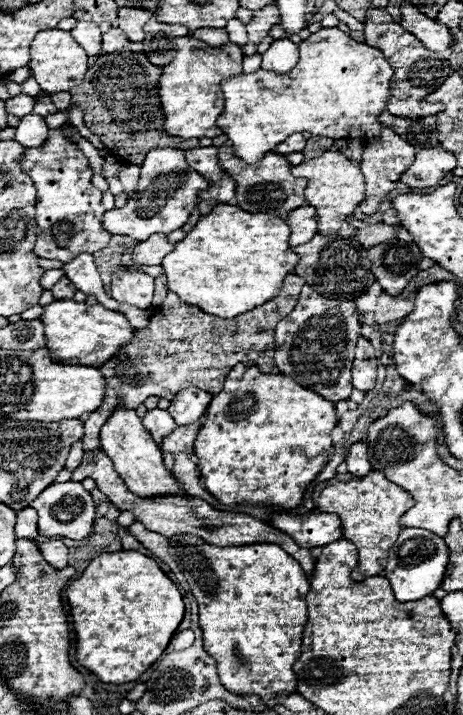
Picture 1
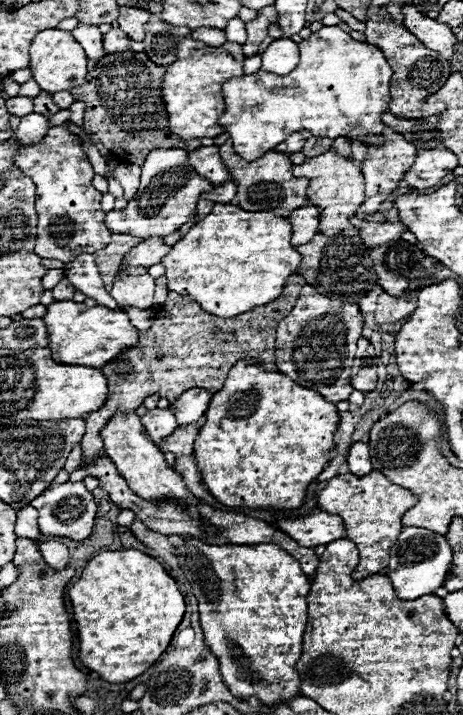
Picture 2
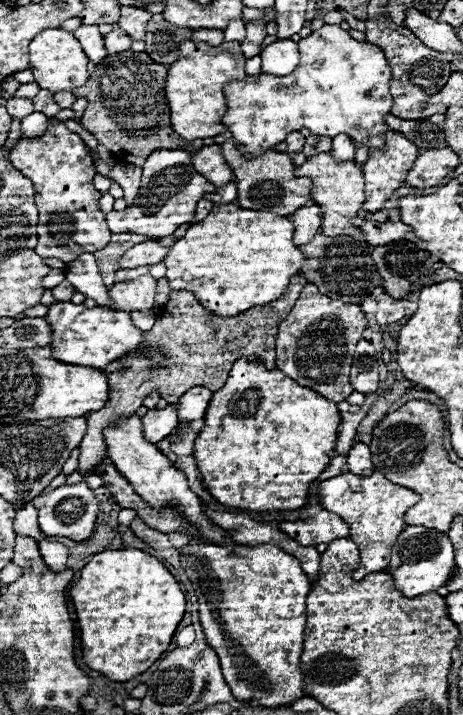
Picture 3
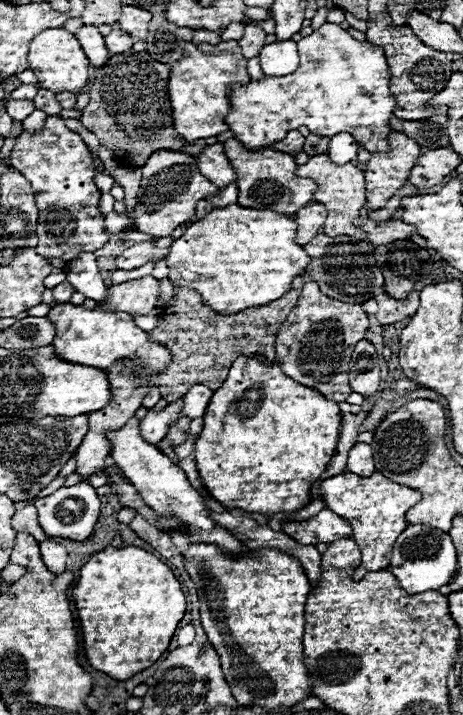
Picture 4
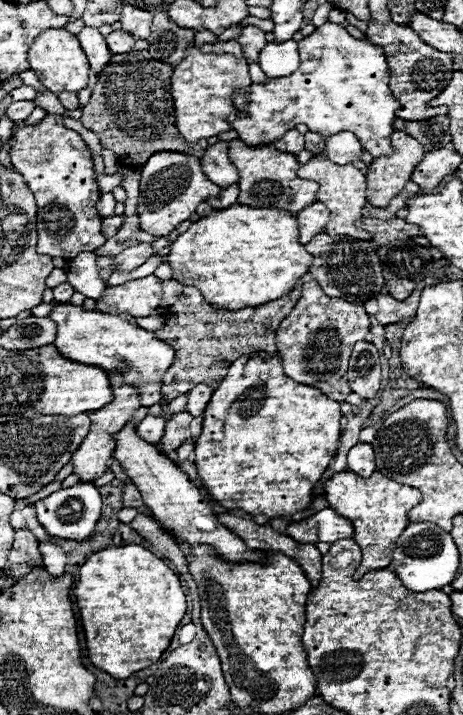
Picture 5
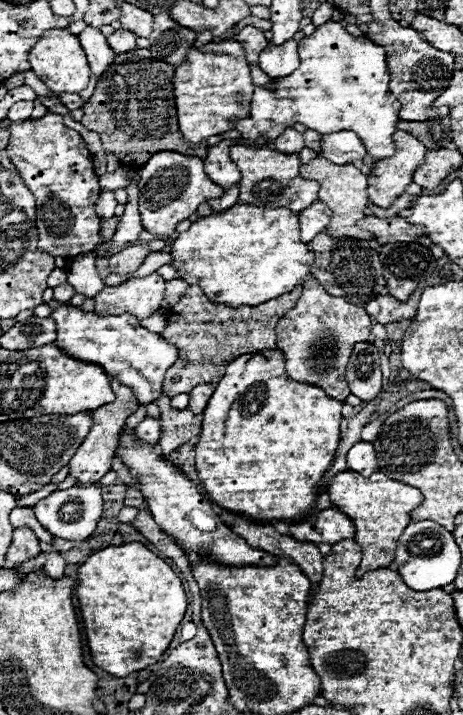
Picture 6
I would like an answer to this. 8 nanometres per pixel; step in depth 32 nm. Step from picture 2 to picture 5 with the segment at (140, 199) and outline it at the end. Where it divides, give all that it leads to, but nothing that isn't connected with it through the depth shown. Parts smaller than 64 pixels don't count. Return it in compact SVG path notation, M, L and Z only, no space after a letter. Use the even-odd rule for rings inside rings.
M158 152L152 154L150 160L142 166L140 178L140 228L154 236L170 236L174 228L190 220L196 212L196 206L208 198L216 198L222 192L220 186L210 182L202 172L200 158L186 156L180 152ZM122 216L104 218L104 222L102 222L102 232L106 234L106 238L112 238L112 236L118 232L120 226L122 226Z

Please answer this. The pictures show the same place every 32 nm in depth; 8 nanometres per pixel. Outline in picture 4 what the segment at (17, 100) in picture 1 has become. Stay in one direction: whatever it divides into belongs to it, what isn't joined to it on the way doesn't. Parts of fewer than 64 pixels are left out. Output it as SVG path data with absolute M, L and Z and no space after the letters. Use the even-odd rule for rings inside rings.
M10 100L6 104L6 112L10 114L12 120L24 120L34 112L34 102L32 100Z

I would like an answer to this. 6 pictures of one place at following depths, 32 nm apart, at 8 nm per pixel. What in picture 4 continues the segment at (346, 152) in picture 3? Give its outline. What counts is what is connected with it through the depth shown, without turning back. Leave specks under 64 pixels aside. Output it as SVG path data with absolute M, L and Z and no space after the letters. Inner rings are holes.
M340 132L334 136L334 144L328 144L328 156L336 164L346 164L346 162L356 162L358 158L360 144L354 140L352 134Z

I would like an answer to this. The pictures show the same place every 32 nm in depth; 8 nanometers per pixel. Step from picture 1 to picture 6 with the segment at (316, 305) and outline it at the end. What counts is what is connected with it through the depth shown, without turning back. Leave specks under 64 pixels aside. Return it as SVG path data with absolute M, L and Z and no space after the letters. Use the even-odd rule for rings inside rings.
M318 280L304 282L304 290L296 306L286 312L276 324L278 348L286 358L286 372L298 382L312 382L326 390L336 400L344 400L350 390L344 378L348 358L356 342L366 342L372 324L364 308L326 294Z

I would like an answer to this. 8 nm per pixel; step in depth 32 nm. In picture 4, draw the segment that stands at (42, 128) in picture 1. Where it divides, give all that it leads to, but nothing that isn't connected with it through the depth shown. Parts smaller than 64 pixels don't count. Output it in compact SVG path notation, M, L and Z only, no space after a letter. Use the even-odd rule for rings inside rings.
M34 110L34 114L30 114L30 118L26 118L26 120L22 122L22 126L24 126L26 130L38 130L38 128L44 124L44 120L46 120L46 114L44 114L42 110Z

